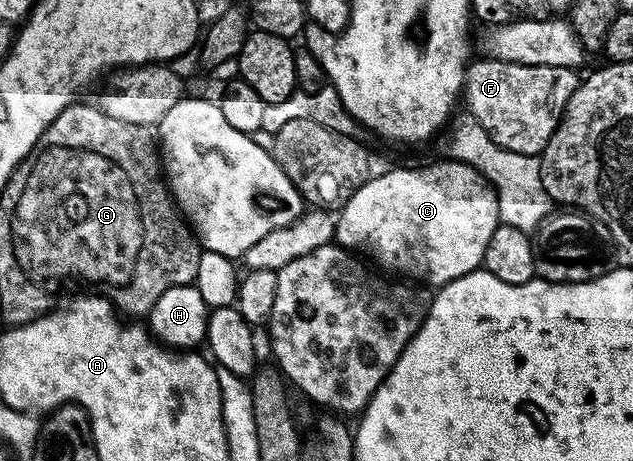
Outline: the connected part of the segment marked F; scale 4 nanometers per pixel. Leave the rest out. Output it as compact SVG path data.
M474 58L465 70L463 103L469 106L468 114L491 136L495 145L511 153L540 156L575 93L578 72L571 67L519 65L511 61L480 58Z

